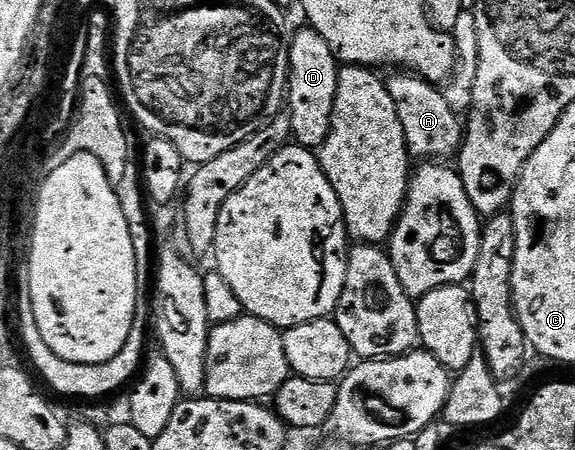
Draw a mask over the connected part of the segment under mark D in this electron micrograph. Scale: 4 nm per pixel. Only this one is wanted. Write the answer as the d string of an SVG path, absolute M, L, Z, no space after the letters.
M303 28L291 35L288 43L288 89L286 110L292 129L291 141L297 146L316 152L328 139L332 113L338 92L338 72L341 63L336 61L334 52L326 40L311 28Z

